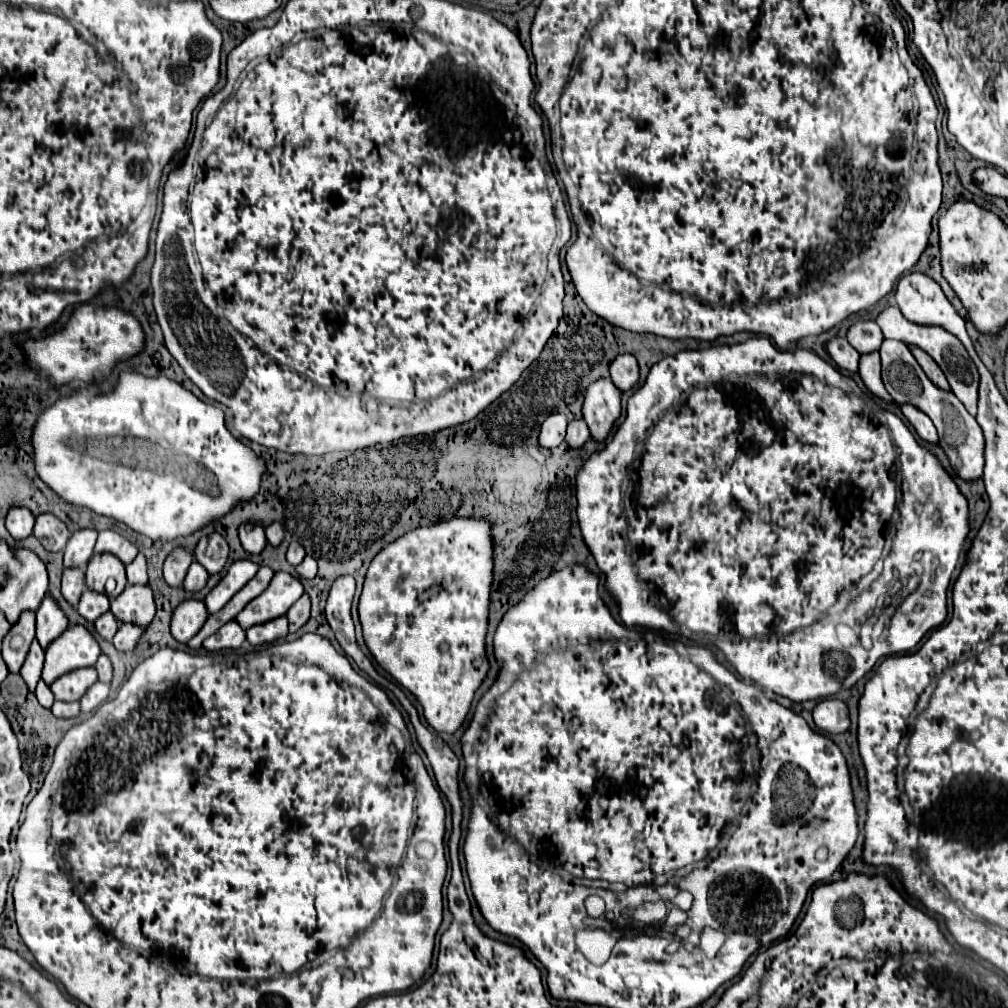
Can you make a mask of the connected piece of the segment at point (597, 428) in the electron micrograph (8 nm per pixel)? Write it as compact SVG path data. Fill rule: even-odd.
M610 379L594 381L588 387L582 413L594 441L602 443L610 435L616 419L620 417L620 397L622 393Z

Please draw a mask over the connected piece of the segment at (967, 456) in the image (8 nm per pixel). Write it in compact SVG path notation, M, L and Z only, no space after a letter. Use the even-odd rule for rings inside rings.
M884 341L880 347L880 357L882 357L882 381L892 395L892 399L898 405L914 405L922 413L926 413L932 423L936 425L938 437L940 437L940 447L944 449L946 457L950 459L950 467L956 471L956 475L964 481L974 481L982 477L982 467L984 467L984 437L982 429L976 423L972 415L966 413L964 405L956 399L954 393L936 389L932 381L926 377L914 355L906 345L900 345L900 341Z

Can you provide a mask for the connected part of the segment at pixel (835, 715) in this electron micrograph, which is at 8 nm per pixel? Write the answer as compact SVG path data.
M822 699L814 707L814 723L824 733L844 733L850 727L848 705L840 699Z

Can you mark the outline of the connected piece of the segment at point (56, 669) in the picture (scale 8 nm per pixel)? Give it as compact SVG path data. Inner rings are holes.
M72 625L56 641L52 641L46 651L42 681L52 685L64 673L80 667L94 667L98 655L100 647L88 629L82 625Z

